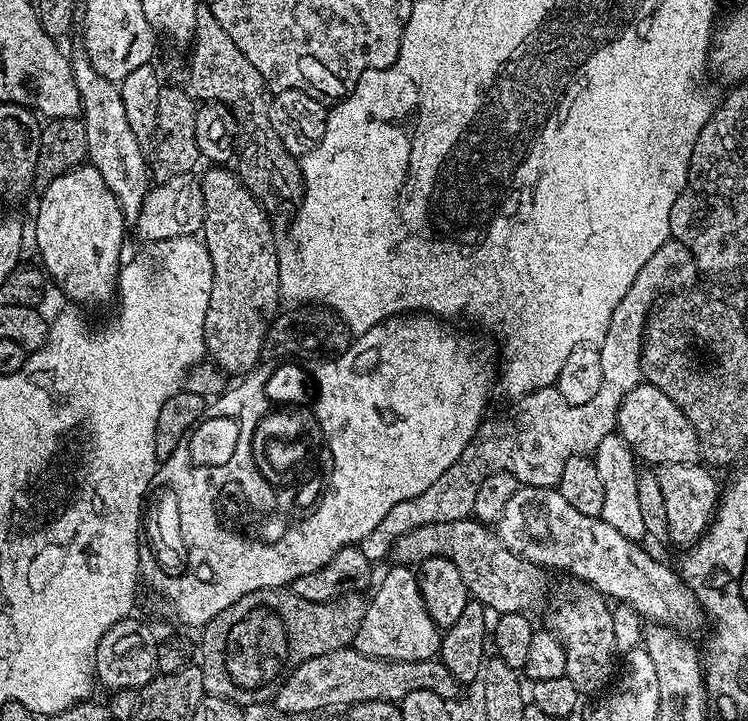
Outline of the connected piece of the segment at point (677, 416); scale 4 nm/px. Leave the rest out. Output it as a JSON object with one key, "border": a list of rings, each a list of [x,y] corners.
{"border":[[[642,382],[625,396],[618,412],[617,429],[633,453],[652,466],[695,464],[701,459],[701,444],[690,420],[664,392],[650,383]]]}

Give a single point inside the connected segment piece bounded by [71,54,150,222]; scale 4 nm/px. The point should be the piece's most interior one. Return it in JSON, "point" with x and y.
{"point":[112,149]}

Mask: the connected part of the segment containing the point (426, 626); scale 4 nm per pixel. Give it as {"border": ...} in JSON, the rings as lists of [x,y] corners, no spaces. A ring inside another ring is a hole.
{"border":[[[392,566],[385,574],[372,604],[370,600],[367,605],[364,621],[354,641],[355,647],[380,660],[418,662],[433,659],[439,653],[441,639],[441,629],[433,622],[422,598],[417,573],[408,566]]]}

